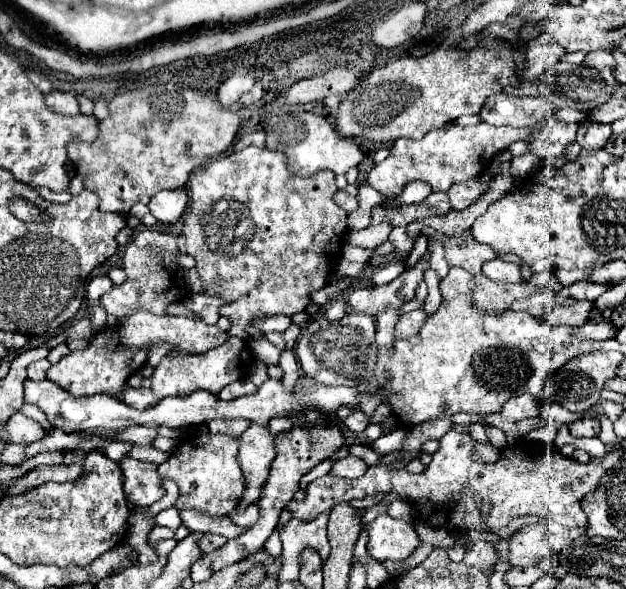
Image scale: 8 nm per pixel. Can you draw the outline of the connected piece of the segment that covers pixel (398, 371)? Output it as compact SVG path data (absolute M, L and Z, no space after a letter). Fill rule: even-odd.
M450 267L448 275L440 281L440 291L446 303L440 305L440 309L432 315L426 317L422 329L420 329L420 339L422 343L418 345L408 345L402 339L396 339L394 351L388 351L380 347L378 353L378 363L376 363L376 377L372 383L360 381L356 387L326 387L320 383L314 383L306 379L304 383L296 385L292 393L286 393L282 381L268 379L264 385L260 385L258 393L238 397L234 401L218 401L216 395L206 393L206 391L196 391L188 397L166 397L158 401L158 405L152 405L150 409L138 411L122 403L120 399L114 401L114 397L102 397L102 395L90 395L90 397L74 397L66 393L64 389L58 389L52 381L26 381L24 383L24 403L38 405L42 413L46 413L48 421L52 427L58 427L66 433L72 433L74 429L92 429L92 427L108 427L108 429L128 429L132 425L144 425L144 427L176 427L180 429L182 425L200 425L212 419L248 419L248 421L262 421L266 425L272 417L292 417L300 413L304 407L316 407L322 411L336 411L342 405L362 409L368 417L374 415L374 409L388 401L392 405L392 413L396 419L406 427L420 425L430 419L438 417L450 417L454 413L496 413L502 409L502 405L510 399L516 397L518 393L530 393L538 403L544 401L544 381L546 377L560 369L564 363L568 363L572 357L580 353L588 353L594 349L608 349L608 341L582 341L574 337L566 327L550 327L546 321L532 317L530 313L524 311L506 311L506 313L482 313L480 309L474 309L470 305L470 293L474 289L472 275L464 271L462 267ZM386 373L392 377L386 379Z

